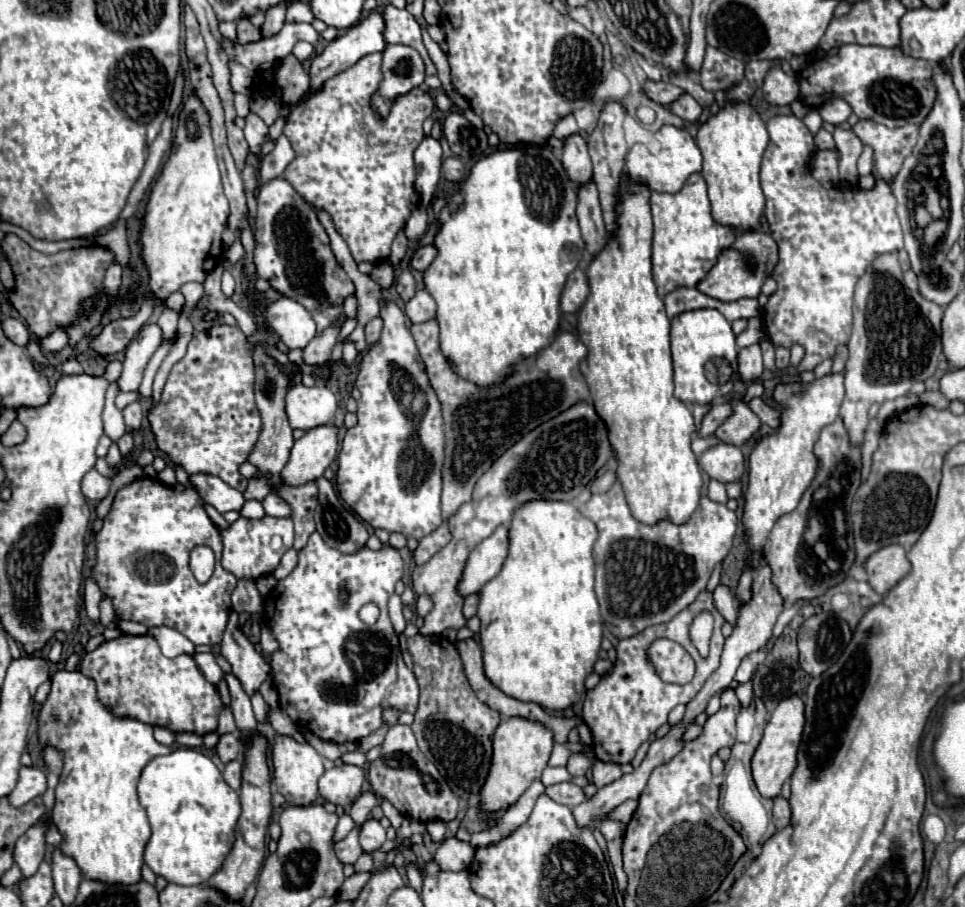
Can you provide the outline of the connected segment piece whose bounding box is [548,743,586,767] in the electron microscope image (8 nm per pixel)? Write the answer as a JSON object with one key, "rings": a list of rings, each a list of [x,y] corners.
{"rings":[[[556,743],[554,747],[552,747],[552,755],[550,755],[550,767],[556,767],[556,765],[566,765],[566,761],[568,761],[568,757],[572,755],[572,753],[576,753],[576,751],[584,751],[586,749],[586,745],[582,745],[582,743],[576,743],[576,745],[560,745],[560,743]]]}

